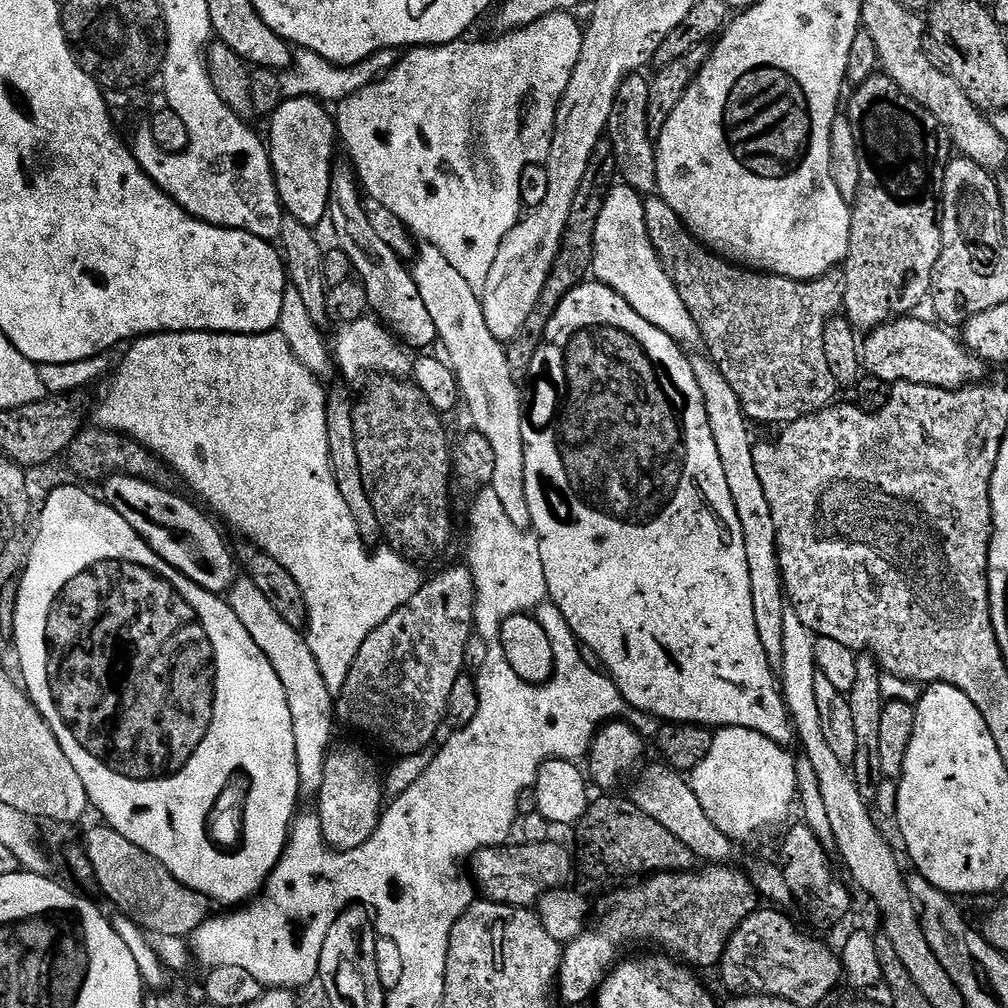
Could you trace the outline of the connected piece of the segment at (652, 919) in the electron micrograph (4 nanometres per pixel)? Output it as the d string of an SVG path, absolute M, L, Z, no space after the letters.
M708 866L705 872L690 870L687 872L657 872L641 879L641 884L633 888L624 888L620 893L612 892L600 904L604 917L596 926L596 932L585 930L578 938L563 945L560 953L560 974L558 977L558 996L568 1004L584 1004L593 999L600 983L617 963L620 951L627 944L657 944L657 949L677 959L693 969L715 969L724 957L730 938L742 926L742 922L751 912L757 911L758 893L751 879L729 866Z

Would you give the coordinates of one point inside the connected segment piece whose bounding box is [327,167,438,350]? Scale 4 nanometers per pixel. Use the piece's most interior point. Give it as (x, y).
(391, 291)

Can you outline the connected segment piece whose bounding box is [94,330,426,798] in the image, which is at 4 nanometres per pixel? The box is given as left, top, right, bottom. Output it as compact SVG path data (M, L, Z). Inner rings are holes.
M279 330L259 332L253 336L234 336L230 332L154 332L151 336L139 337L131 345L131 348L132 356L125 358L124 365L120 369L118 369L119 367L115 369L116 377L113 378L112 385L109 386L108 393L104 396L104 401L96 408L95 427L104 428L107 432L120 432L123 436L129 436L130 439L138 441L160 457L172 469L173 473L179 479L181 476L230 527L237 528L244 535L241 537L245 541L257 544L259 548L266 550L266 554L278 558L278 562L282 562L282 566L286 566L286 570L290 570L290 574L298 582L298 586L302 586L302 594L306 598L308 607L306 635L308 635L308 648L312 651L312 656L308 652L292 652L294 630L278 618L274 606L270 606L270 602L266 602L266 598L262 598L262 590L251 586L245 586L245 588L236 586L227 593L226 599L228 605L234 610L234 614L238 614L238 622L242 622L242 626L246 626L250 638L254 638L258 650L262 650L262 654L266 654L266 658L270 658L270 666L274 666L274 670L286 690L290 718L294 726L294 750L298 758L300 794L304 798L315 797L322 786L326 758L334 744L332 741L334 698L340 695L342 686L346 686L350 666L354 666L354 658L358 658L358 650L362 650L362 642L366 642L366 638L370 638L372 631L378 626L382 626L382 622L386 618L390 618L390 614L394 614L402 606L406 606L410 602L410 598L414 598L414 594L418 594L418 590L426 579L425 573L420 573L416 569L419 567L415 563L405 560L394 549L387 546L377 547L373 551L377 551L373 556L368 553L371 552L369 545L364 544L358 534L354 514L350 514L350 506L346 506L346 501L342 499L342 490L338 490L338 482L334 478L330 466L330 446L326 442L326 414L328 413L326 388L320 385L323 383L313 372L306 370L306 366L302 366L302 362L298 362L294 350L290 350L290 342L286 342L286 338ZM316 668L320 671L320 680L324 684L316 684Z

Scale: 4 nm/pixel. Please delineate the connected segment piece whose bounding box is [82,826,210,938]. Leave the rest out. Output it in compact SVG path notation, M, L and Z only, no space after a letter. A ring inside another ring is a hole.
M107 826L92 828L85 834L82 847L93 864L95 883L100 883L105 894L117 904L123 915L139 924L145 932L156 936L191 937L198 926L210 915L209 901L194 890L182 886L162 862L150 858L146 850L134 846L118 830Z

